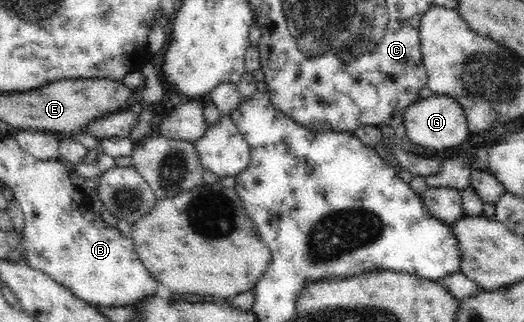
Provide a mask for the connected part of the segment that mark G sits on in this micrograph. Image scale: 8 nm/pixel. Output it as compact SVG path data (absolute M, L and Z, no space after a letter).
M432 95L424 99L419 98L413 104L408 105L403 116L403 125L406 128L408 138L414 144L426 148L434 148L434 150L444 150L445 148L458 146L470 136L462 105L445 95Z

